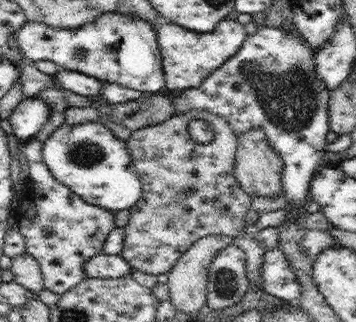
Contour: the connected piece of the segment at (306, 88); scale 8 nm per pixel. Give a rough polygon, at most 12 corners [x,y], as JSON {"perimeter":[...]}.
{"perimeter":[[260,27],[177,113],[209,110],[265,130],[281,195],[304,220],[331,92],[315,49]]}

